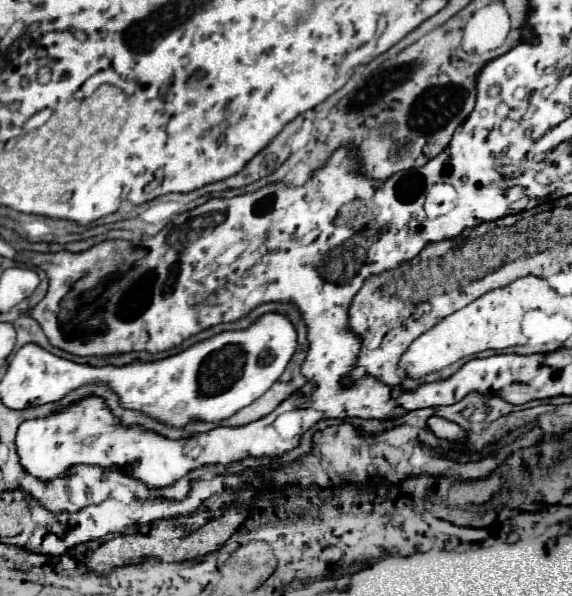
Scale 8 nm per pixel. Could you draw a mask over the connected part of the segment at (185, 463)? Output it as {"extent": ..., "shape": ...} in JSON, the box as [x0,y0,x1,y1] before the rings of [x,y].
{"extent":[17,395,302,487],"shape":[[[89,395],[79,401],[73,401],[67,407],[53,411],[47,417],[23,421],[17,431],[17,453],[21,457],[23,469],[43,481],[63,477],[65,469],[71,467],[73,463],[91,463],[101,467],[117,465],[121,471],[141,479],[149,487],[165,487],[181,479],[187,471],[195,467],[203,467],[207,463],[225,465],[229,461],[243,459],[247,455],[277,457],[293,449],[300,442],[302,434],[293,438],[284,438],[277,433],[273,425],[273,421],[285,411],[291,409],[285,409],[285,401],[283,401],[269,415],[251,421],[247,425],[215,427],[211,431],[193,433],[185,439],[175,441],[141,425],[123,425],[107,407],[103,397]]]}

